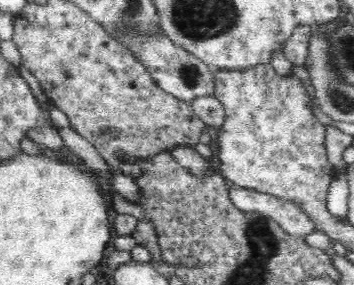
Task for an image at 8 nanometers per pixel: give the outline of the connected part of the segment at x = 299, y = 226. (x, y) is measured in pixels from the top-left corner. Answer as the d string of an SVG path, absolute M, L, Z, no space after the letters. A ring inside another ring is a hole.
M228 183L229 198L240 211L254 211L271 217L286 233L302 236L320 230L298 200L280 199L266 192Z

